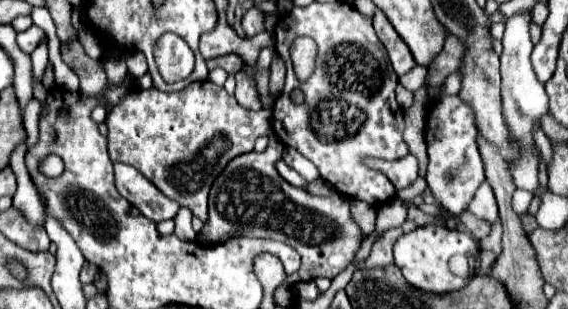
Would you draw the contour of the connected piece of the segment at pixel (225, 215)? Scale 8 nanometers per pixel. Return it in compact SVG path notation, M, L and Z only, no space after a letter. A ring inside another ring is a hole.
M271 135L269 147L263 153L251 151L235 157L211 187L209 217L203 233L211 243L223 243L237 235L283 241L291 245L303 261L293 281L309 281L315 277L335 279L353 263L365 233L351 215L349 199L341 193L333 197L315 197L281 179L275 169L275 161L281 159L281 155L283 143L279 137Z

